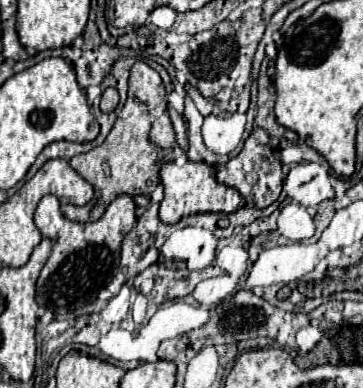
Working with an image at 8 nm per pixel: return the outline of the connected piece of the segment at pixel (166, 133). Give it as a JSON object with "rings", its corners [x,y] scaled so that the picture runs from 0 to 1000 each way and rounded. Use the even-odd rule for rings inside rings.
{"rings":[[[394,155],[372,160],[355,196],[355,247],[322,299],[289,366],[234,397],[196,407],[196,428],[229,454],[262,490],[262,505],[234,531],[168,531],[168,546],[207,572],[273,567],[289,536],[328,505],[410,505],[438,474],[438,438],[455,418],[477,412],[477,381],[488,376],[482,340],[460,294],[460,237],[438,191]]]}

